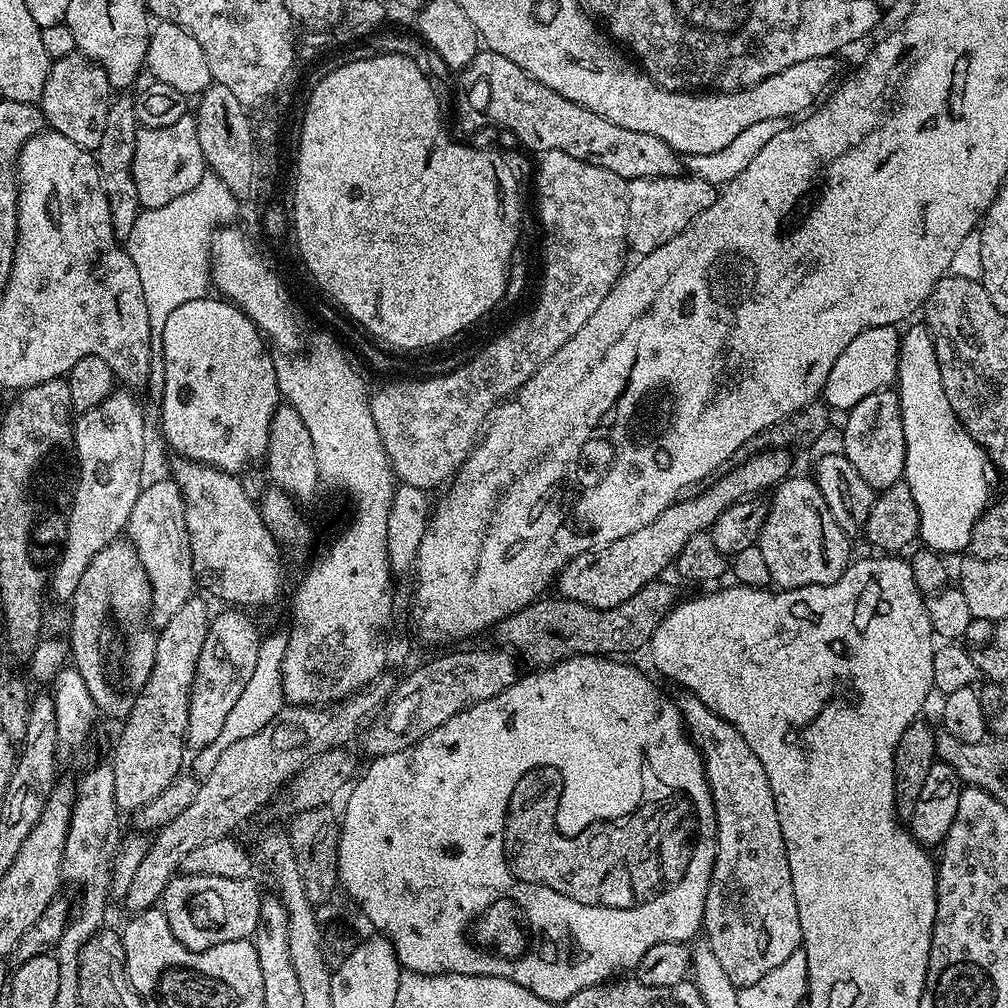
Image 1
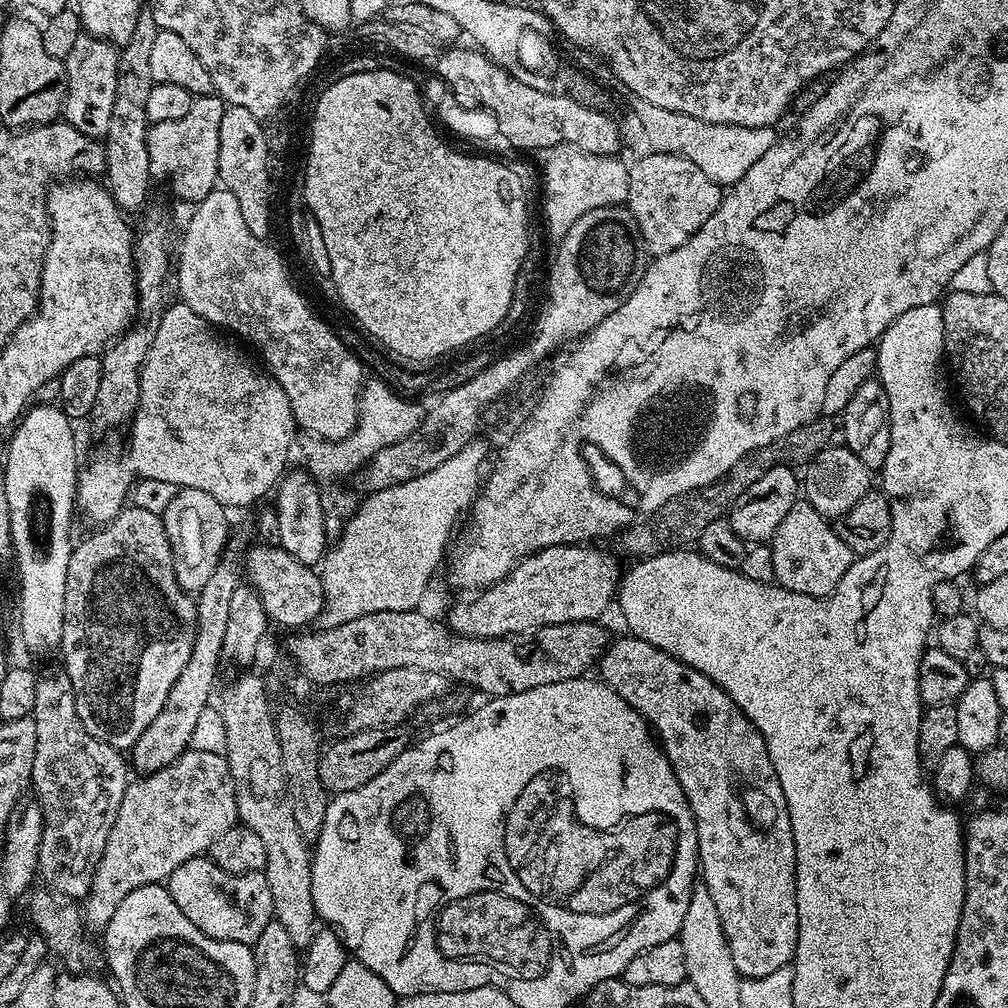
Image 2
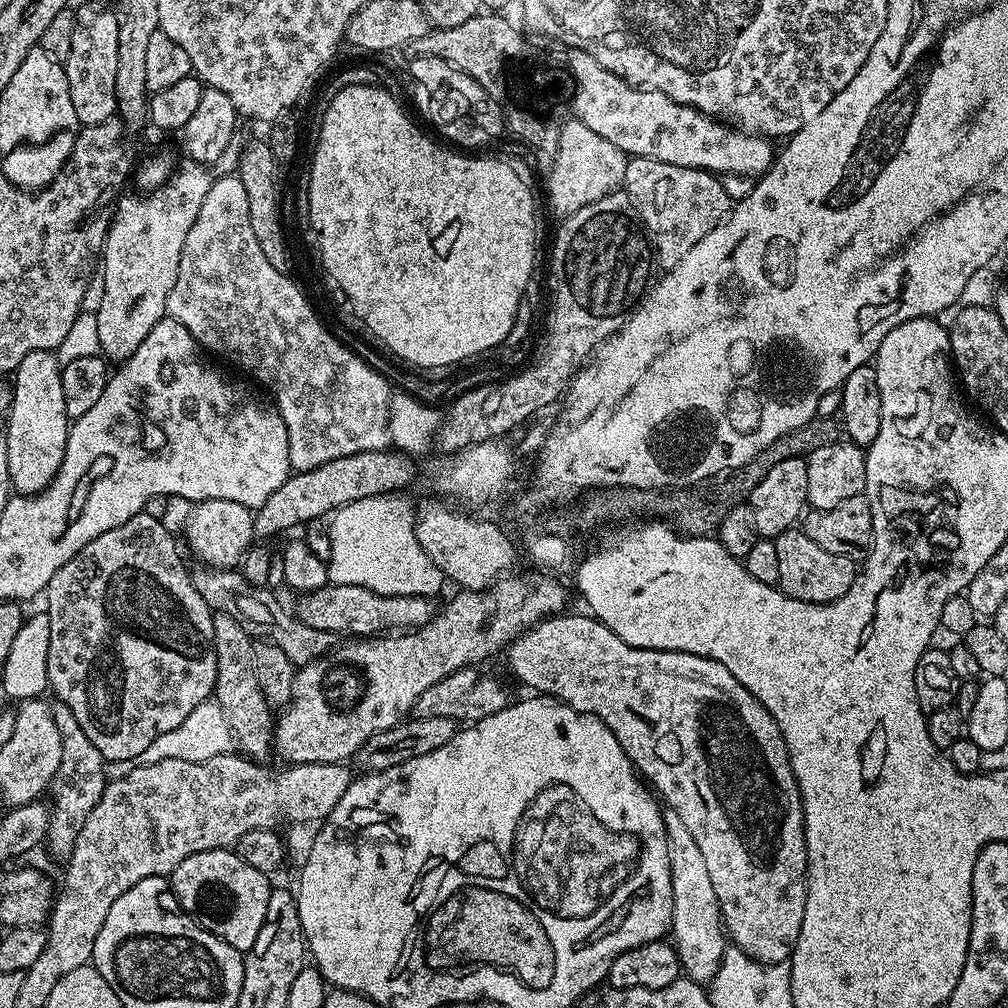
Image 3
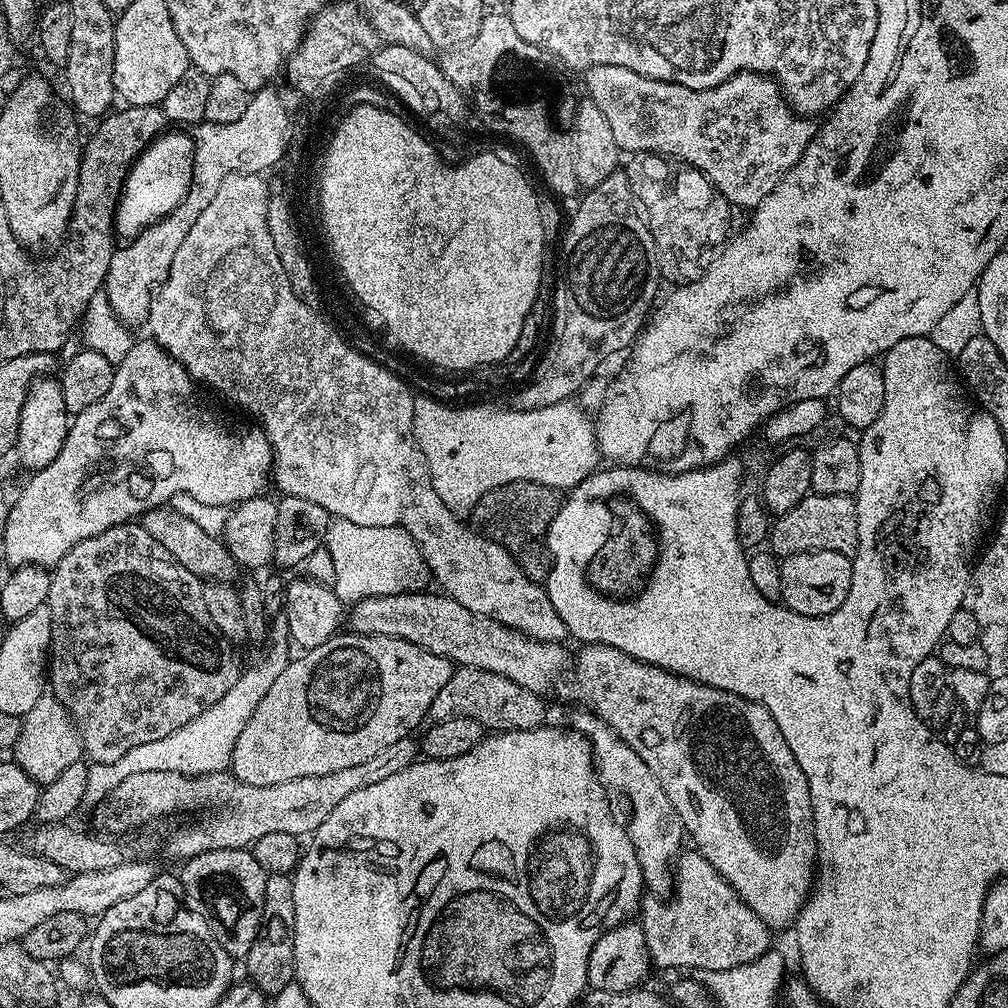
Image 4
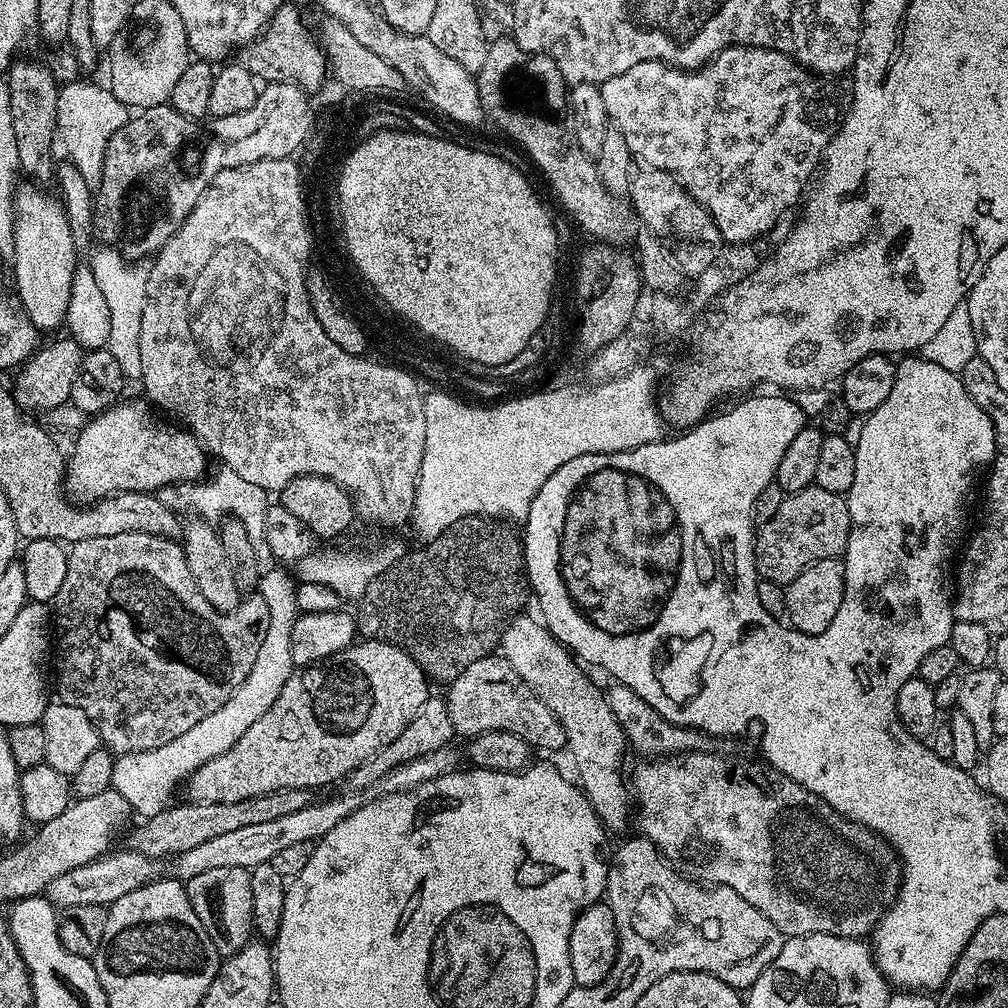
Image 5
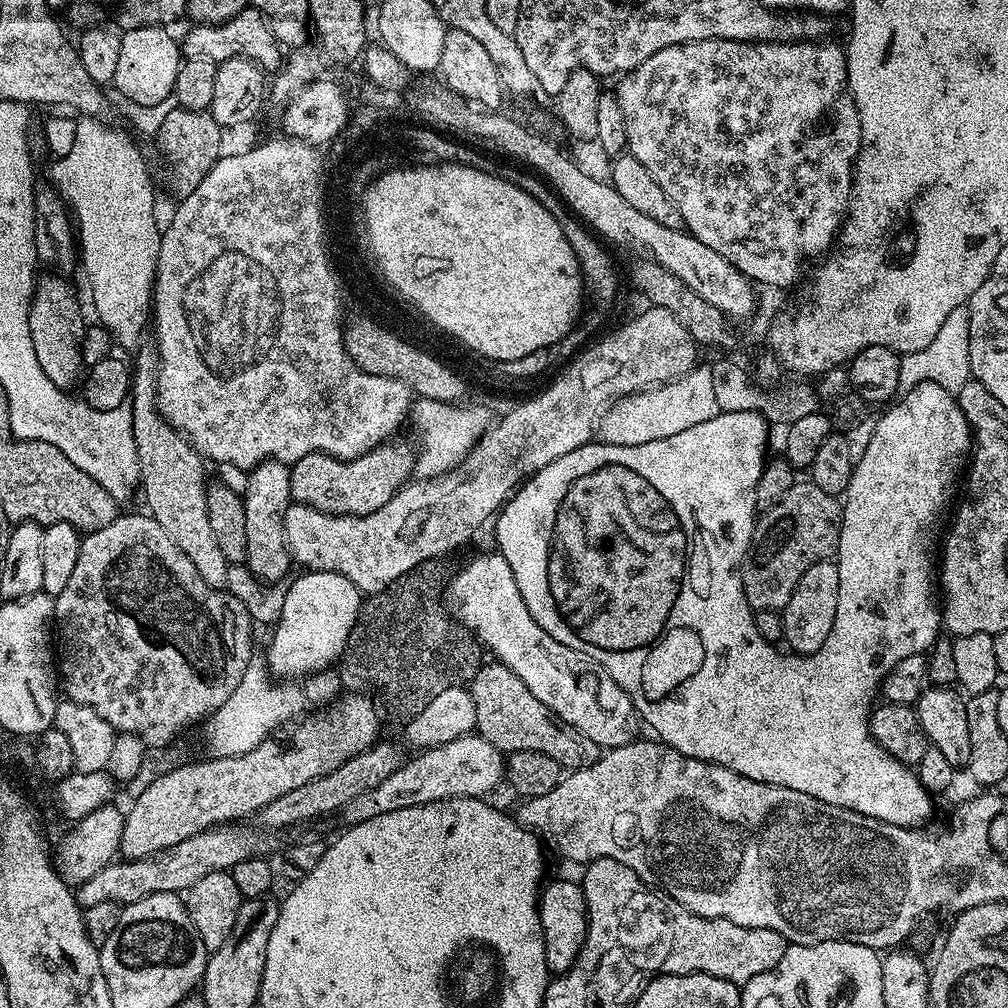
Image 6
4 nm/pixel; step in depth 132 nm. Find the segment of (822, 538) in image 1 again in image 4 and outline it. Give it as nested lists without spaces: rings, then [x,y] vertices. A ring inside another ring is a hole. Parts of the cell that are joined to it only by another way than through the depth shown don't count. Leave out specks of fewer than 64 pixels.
[[[834,550],[806,551],[783,557],[780,560],[782,570],[780,600],[784,607],[807,616],[825,616],[838,610],[838,606],[846,602],[846,594],[850,594],[852,562],[853,557],[849,553]]]

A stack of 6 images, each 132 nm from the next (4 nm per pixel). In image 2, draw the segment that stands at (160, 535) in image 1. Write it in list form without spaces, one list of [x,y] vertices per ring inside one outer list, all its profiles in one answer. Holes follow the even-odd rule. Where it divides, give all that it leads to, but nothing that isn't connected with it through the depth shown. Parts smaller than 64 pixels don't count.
[[[180,488],[162,515],[166,538],[170,538],[174,554],[178,586],[182,586],[184,592],[200,592],[202,586],[206,586],[206,582],[214,574],[220,556],[228,546],[230,529],[227,514],[229,515],[225,505],[220,504],[210,494],[206,494],[206,490]]]

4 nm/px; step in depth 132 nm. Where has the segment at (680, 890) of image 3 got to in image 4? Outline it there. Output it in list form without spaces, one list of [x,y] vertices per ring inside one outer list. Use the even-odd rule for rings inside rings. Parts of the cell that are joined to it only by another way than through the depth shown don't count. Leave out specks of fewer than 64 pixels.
[[[580,710],[571,727],[591,744],[596,774],[605,789],[621,792],[632,803],[632,821],[627,821],[626,827],[638,854],[645,889],[657,898],[667,897],[674,884],[674,865],[686,844],[684,823],[678,818],[678,810],[674,810],[670,798],[666,798],[666,790],[662,790],[658,778],[654,778],[654,770],[650,770],[650,766],[646,766],[646,762],[642,762],[642,758],[638,758],[638,754],[634,754],[634,750],[630,750],[619,734],[595,712]]]

